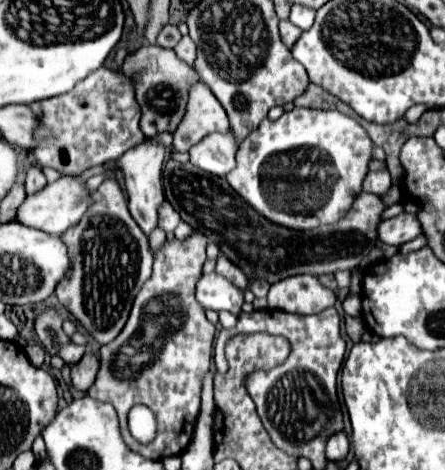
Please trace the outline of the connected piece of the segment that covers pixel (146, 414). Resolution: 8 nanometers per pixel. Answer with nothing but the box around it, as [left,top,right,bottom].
[129,405,157,445]

